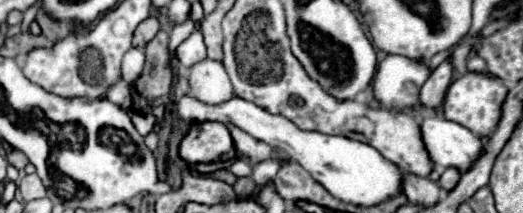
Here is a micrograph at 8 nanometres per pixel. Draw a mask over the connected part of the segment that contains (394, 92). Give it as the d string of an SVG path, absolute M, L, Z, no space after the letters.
M386 55L374 77L374 99L384 109L410 111L418 103L420 87L432 69L418 59L402 55Z

